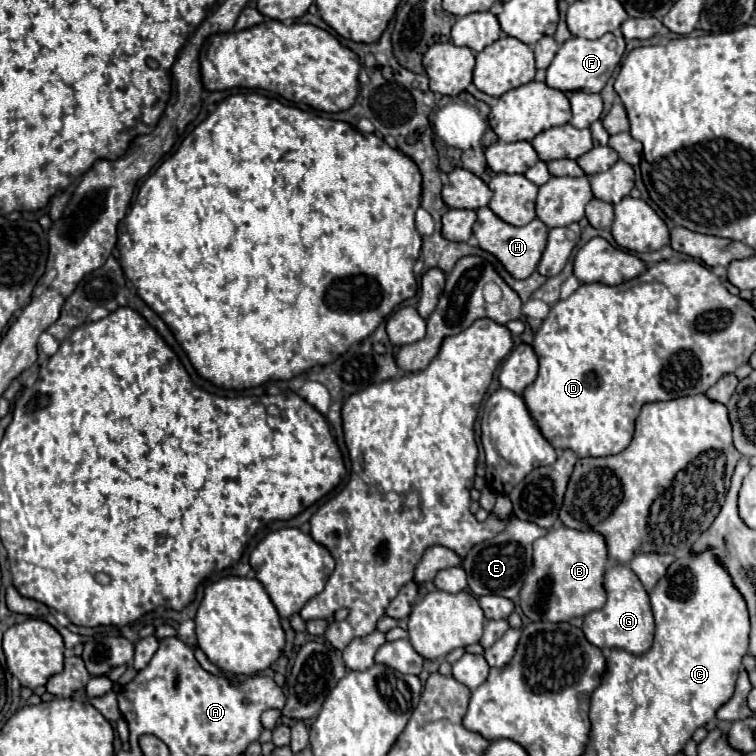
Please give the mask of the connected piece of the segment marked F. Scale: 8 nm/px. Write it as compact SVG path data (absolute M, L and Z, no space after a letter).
M605 33L603 37L599 37L595 41L581 39L581 37L571 37L567 43L561 45L553 63L549 65L545 83L553 89L563 91L563 93L567 93L567 91L601 93L601 89L605 87L605 83L613 75L615 67L619 65L623 53L625 53L625 39L617 37L613 33Z

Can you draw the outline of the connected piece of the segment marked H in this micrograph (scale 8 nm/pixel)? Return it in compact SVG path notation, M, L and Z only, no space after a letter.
M489 207L477 209L477 221L473 225L473 237L477 239L477 245L491 253L515 279L527 279L535 269L541 259L541 253L547 243L547 227L543 221L533 219L525 227L513 227L505 221L501 221Z

